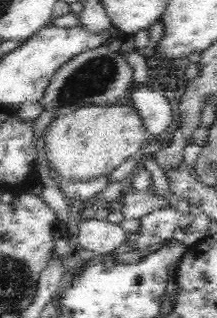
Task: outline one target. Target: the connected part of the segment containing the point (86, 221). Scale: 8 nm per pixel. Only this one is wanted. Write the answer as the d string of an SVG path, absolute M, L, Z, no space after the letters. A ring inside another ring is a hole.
M87 213L81 217L78 227L79 245L93 255L113 252L128 240L127 230L120 223L98 220Z

